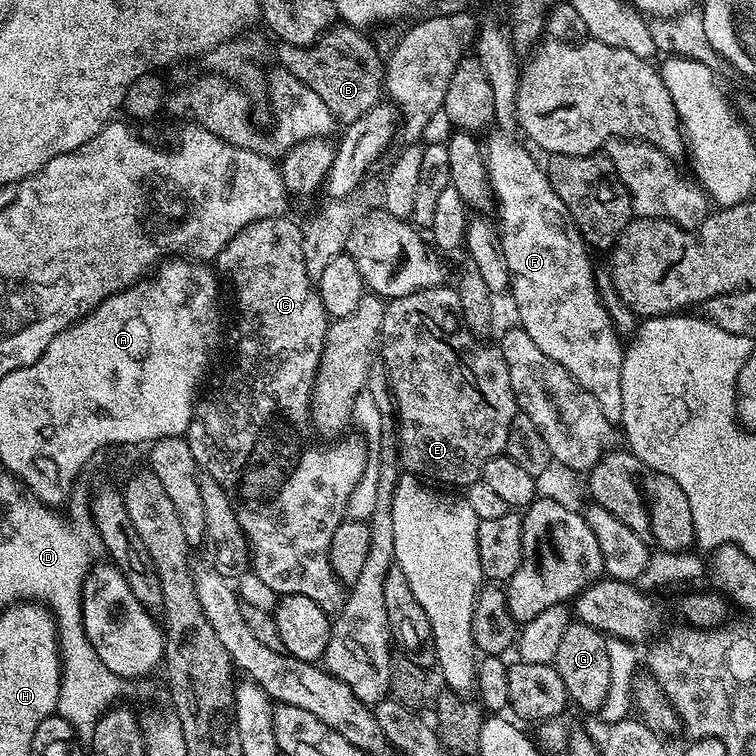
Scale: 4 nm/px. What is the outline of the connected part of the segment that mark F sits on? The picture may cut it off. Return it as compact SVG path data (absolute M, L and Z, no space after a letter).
M496 134L488 140L487 146L483 149L483 162L488 169L488 182L491 188L491 199L496 200L496 216L500 219L500 230L498 226L498 247L500 255L504 257L505 265L508 267L508 282L510 285L510 295L512 300L516 303L516 312L520 315L518 321L519 327L523 329L525 335L532 340L534 346L542 352L553 364L559 364L568 371L569 377L577 384L582 386L582 390L591 394L599 404L602 413L607 421L611 424L619 423L621 418L622 402L621 402L621 374L622 362L624 361L624 348L622 347L622 340L616 337L616 332L612 329L612 320L608 317L608 312L604 309L604 304L600 301L600 296L596 293L596 280L592 277L592 260L588 257L589 249L586 247L584 238L581 236L576 225L572 223L571 219L564 211L564 203L558 198L558 194L554 194L554 190L548 181L548 173L543 167L536 165L536 160L527 152L527 147L519 148L510 140L506 140L505 135Z

